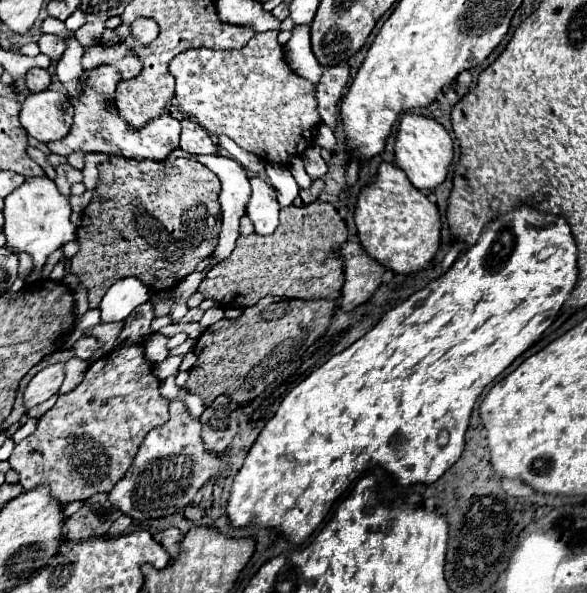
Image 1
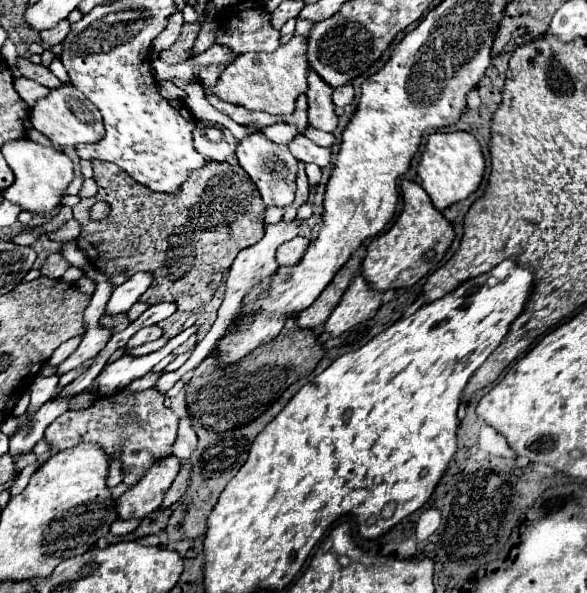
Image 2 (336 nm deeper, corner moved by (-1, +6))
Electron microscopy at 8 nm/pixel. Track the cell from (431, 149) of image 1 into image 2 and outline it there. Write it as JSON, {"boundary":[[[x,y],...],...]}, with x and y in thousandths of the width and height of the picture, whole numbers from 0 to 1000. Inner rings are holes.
{"boundary":[[[794,221],[733,228],[712,278],[712,298],[719,302],[719,319],[733,329],[736,346],[746,356],[756,356],[767,346],[801,332],[818,315],[825,298],[825,261],[818,241],[804,224]]]}

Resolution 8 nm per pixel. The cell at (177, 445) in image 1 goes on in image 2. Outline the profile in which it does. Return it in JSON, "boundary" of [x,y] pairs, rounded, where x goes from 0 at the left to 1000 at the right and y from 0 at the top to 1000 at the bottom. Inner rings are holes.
{"boundary":[[[290,767],[266,781],[228,821],[221,821],[204,841],[198,841],[198,858],[208,875],[242,875],[266,862],[276,848],[279,831],[290,825],[293,811],[307,794],[307,777]]]}

